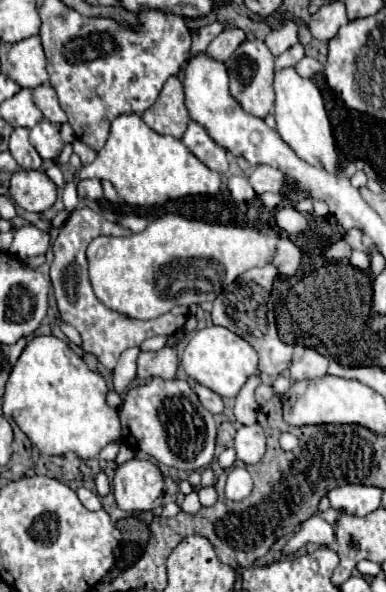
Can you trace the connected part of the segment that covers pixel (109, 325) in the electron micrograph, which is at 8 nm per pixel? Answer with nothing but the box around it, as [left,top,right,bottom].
[50,207,188,369]

